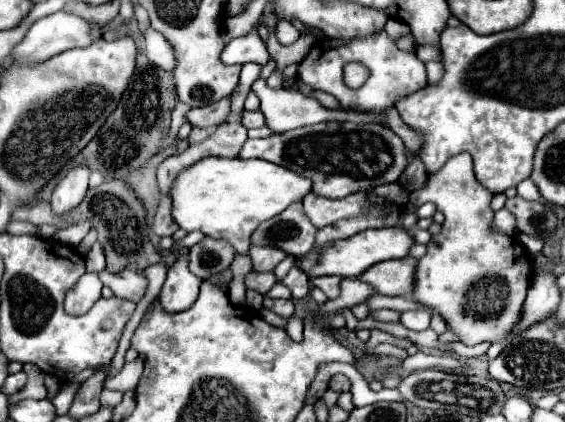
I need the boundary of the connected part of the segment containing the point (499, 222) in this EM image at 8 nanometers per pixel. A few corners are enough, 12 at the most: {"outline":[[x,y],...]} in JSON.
{"outline":[[507,208],[495,212],[491,228],[515,236],[515,216]]}

